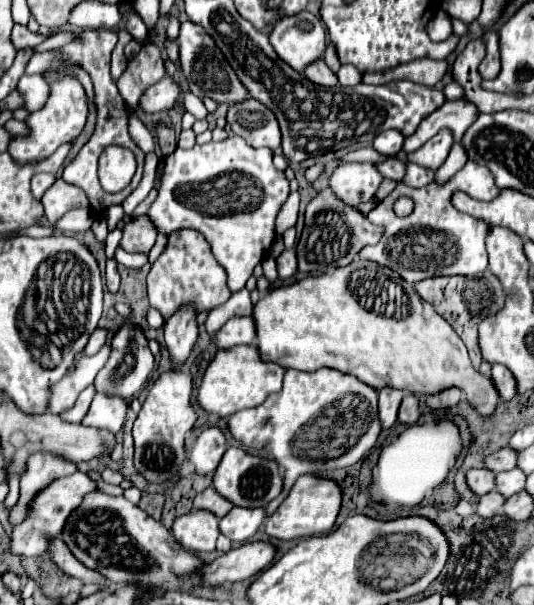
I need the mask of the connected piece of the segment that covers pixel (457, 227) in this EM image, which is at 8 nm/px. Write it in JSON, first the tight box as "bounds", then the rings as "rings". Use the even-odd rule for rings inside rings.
{"bounds":[359,162,499,284],"rings":[[[467,162],[443,186],[429,184],[425,188],[407,188],[403,184],[397,184],[397,188],[367,214],[369,222],[373,222],[375,226],[383,226],[383,236],[381,242],[365,246],[359,252],[359,260],[371,260],[381,266],[387,266],[401,278],[405,278],[409,284],[433,276],[453,276],[453,274],[477,276],[483,270],[487,270],[485,236],[489,226],[483,220],[463,214],[451,206],[451,194],[455,190],[461,190],[477,200],[491,200],[499,194],[499,188],[495,186],[491,172],[475,162]],[[399,196],[409,196],[415,204],[413,212],[405,218],[397,216],[393,210],[393,204]]]}

